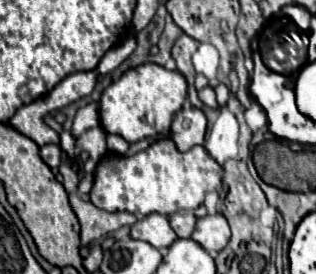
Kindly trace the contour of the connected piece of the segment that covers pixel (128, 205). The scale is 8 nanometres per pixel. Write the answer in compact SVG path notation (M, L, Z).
M160 139L148 149L132 157L106 153L94 173L94 189L90 199L104 211L128 211L134 215L150 213L176 213L190 211L202 205L208 191L218 189L222 183L222 167L206 153L204 147L192 147L180 153L170 139Z

